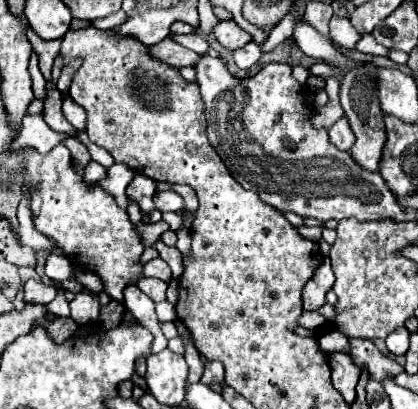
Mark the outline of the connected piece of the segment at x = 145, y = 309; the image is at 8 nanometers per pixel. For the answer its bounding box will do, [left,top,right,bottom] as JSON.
[124,284,166,352]

